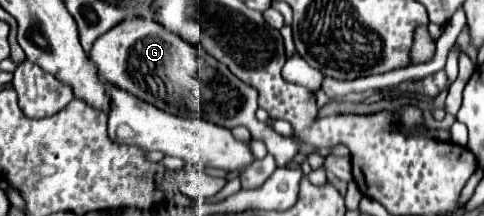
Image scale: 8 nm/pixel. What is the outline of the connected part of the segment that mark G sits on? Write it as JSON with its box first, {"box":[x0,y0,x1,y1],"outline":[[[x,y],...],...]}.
{"box":[90,17,298,167],"outline":[[[130,17],[126,21],[120,21],[94,41],[90,59],[98,67],[100,77],[162,111],[182,117],[204,117],[206,121],[226,129],[234,129],[238,125],[248,127],[254,139],[262,139],[266,143],[278,167],[288,165],[298,153],[294,139],[274,133],[272,127],[256,119],[254,113],[258,107],[258,93],[252,85],[240,81],[230,73],[226,65],[222,65],[214,57],[208,57],[196,45],[184,41],[154,19]]]}

